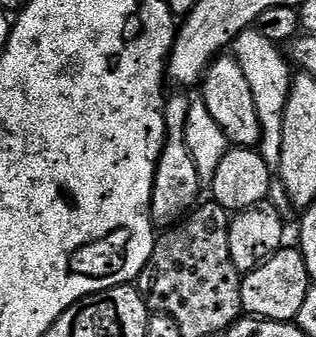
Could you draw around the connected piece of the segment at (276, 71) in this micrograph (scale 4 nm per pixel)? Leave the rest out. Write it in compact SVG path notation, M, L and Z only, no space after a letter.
M251 26L238 35L232 45L233 55L244 70L244 78L248 78L248 86L252 86L252 98L256 102L256 110L260 114L262 131L264 133L261 151L267 157L276 158L282 153L282 119L286 109L286 99L290 97L290 82L292 79L291 65L281 56L279 45L268 42L257 27Z

